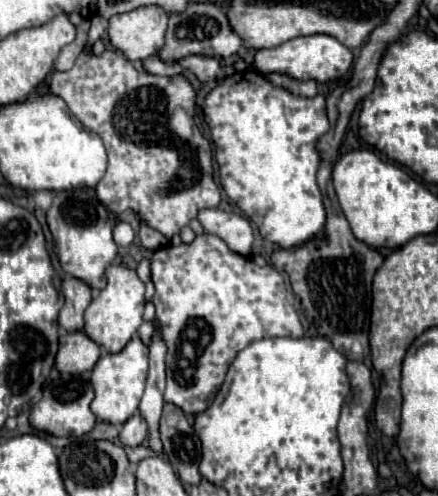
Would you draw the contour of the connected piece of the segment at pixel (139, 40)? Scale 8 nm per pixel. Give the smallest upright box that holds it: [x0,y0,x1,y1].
[109,7,167,61]

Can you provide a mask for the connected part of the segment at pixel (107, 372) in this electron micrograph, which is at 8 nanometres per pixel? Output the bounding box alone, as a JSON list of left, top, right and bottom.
[91,335,149,423]

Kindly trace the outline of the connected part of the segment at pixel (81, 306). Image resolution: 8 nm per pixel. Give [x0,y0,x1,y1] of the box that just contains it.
[59,277,91,331]

